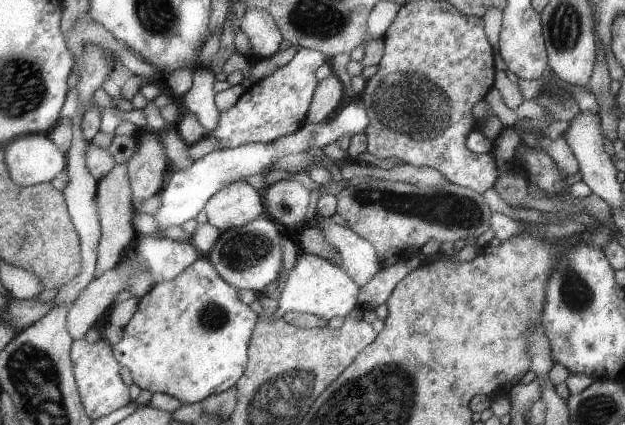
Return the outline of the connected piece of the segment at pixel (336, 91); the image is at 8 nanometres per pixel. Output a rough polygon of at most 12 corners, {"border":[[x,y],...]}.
{"border":[[335,73],[319,81],[308,121],[341,107],[344,86]]}

